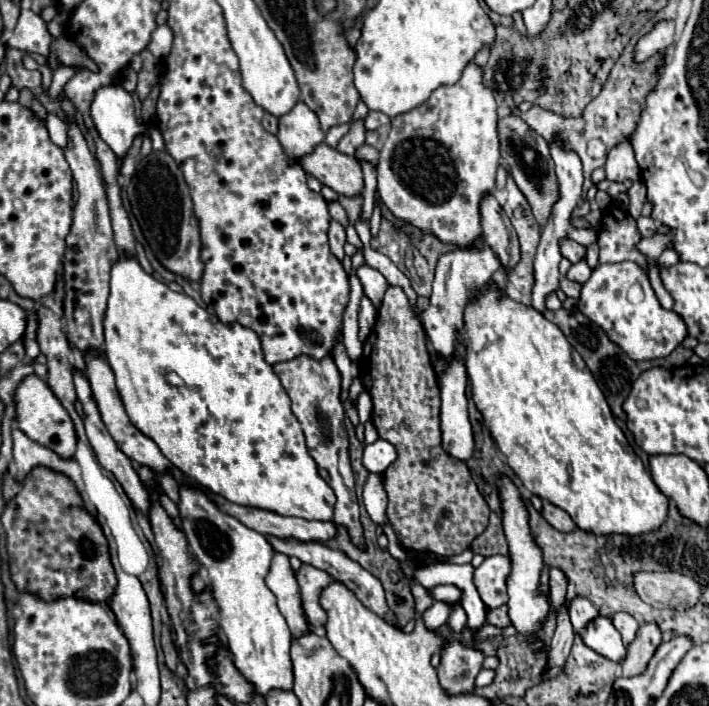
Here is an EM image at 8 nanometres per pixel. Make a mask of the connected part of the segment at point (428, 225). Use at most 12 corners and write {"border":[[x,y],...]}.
{"border":[[475,62],[391,120],[391,214],[479,244],[497,104]]}

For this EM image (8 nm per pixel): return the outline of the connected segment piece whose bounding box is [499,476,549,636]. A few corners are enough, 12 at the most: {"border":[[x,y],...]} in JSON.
{"border":[[499,480],[511,554],[509,618],[529,636],[549,604],[519,488]]}

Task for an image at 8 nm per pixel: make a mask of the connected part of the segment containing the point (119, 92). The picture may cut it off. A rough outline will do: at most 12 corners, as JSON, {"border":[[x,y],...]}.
{"border":[[119,84],[97,90],[91,118],[101,138],[125,158],[137,122],[133,96]]}

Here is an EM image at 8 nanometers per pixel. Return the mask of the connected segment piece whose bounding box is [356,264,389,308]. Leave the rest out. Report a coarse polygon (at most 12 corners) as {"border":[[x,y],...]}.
{"border":[[360,266],[356,274],[365,294],[379,308],[387,286],[379,270]]}

